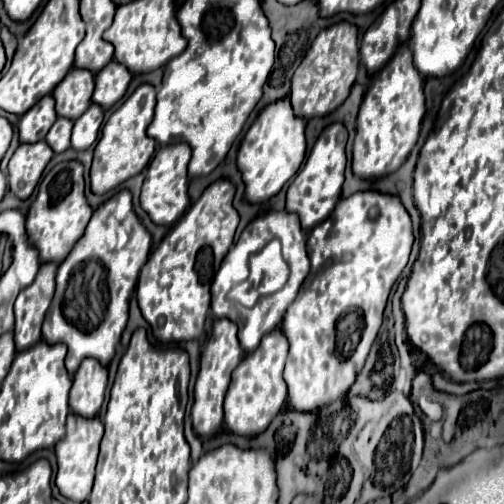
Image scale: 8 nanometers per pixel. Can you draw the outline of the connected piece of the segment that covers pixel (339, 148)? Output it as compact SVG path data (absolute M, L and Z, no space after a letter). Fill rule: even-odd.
M334 123L326 127L318 137L316 145L312 147L304 167L300 167L292 185L288 187L286 211L296 213L300 217L304 231L312 231L318 223L326 221L340 199L340 191L344 183L344 167L346 167L346 151L344 151L346 141L348 141L348 131L342 123Z

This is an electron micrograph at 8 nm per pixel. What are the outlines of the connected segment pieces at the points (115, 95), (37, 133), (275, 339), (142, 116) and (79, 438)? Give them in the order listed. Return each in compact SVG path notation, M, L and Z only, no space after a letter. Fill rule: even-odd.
M110 61L98 75L96 75L96 89L92 95L92 101L98 103L102 109L110 109L114 103L118 103L132 79L132 73L126 71L116 61Z
M46 95L42 97L28 113L20 117L18 131L20 131L20 143L38 143L46 137L50 127L56 121L54 111L54 97Z
M280 329L268 333L254 353L248 353L232 375L232 383L224 401L224 423L226 427L242 437L256 437L270 421L286 407L286 383L282 379L284 361L288 355L288 339Z
M140 85L124 103L120 109L112 113L112 117L106 121L102 129L102 137L94 149L94 161L90 169L90 181L92 181L92 193L104 195L112 189L116 189L126 179L138 175L152 159L156 151L156 141L146 135L146 127L150 125L154 117L156 107L156 89L152 85Z
M76 413L68 415L66 421L66 437L56 443L56 457L58 457L58 475L56 487L60 493L72 501L86 501L95 477L95 468L99 455L100 442L104 434L104 425L98 416L94 419L80 417Z

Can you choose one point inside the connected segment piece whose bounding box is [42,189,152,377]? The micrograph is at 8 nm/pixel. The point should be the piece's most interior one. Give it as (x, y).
(115, 236)

